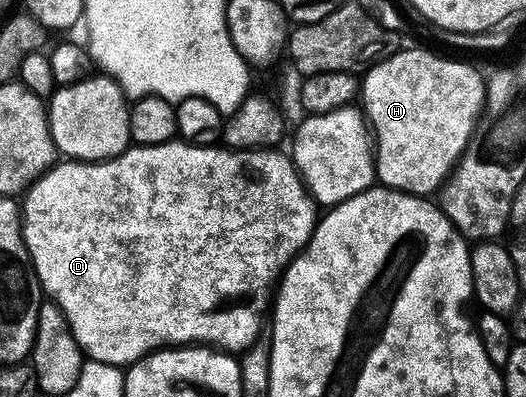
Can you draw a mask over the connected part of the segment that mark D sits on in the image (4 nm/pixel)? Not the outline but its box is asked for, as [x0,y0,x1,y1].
[21,140,317,368]

